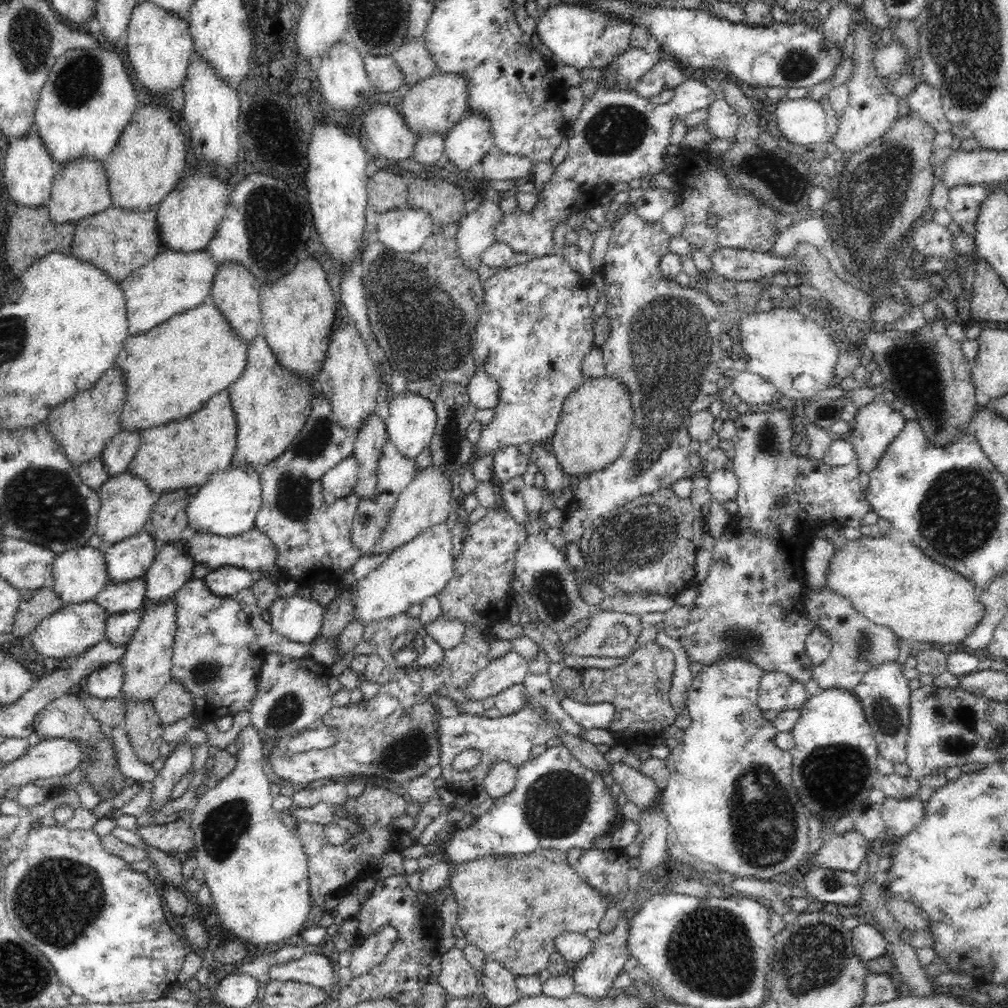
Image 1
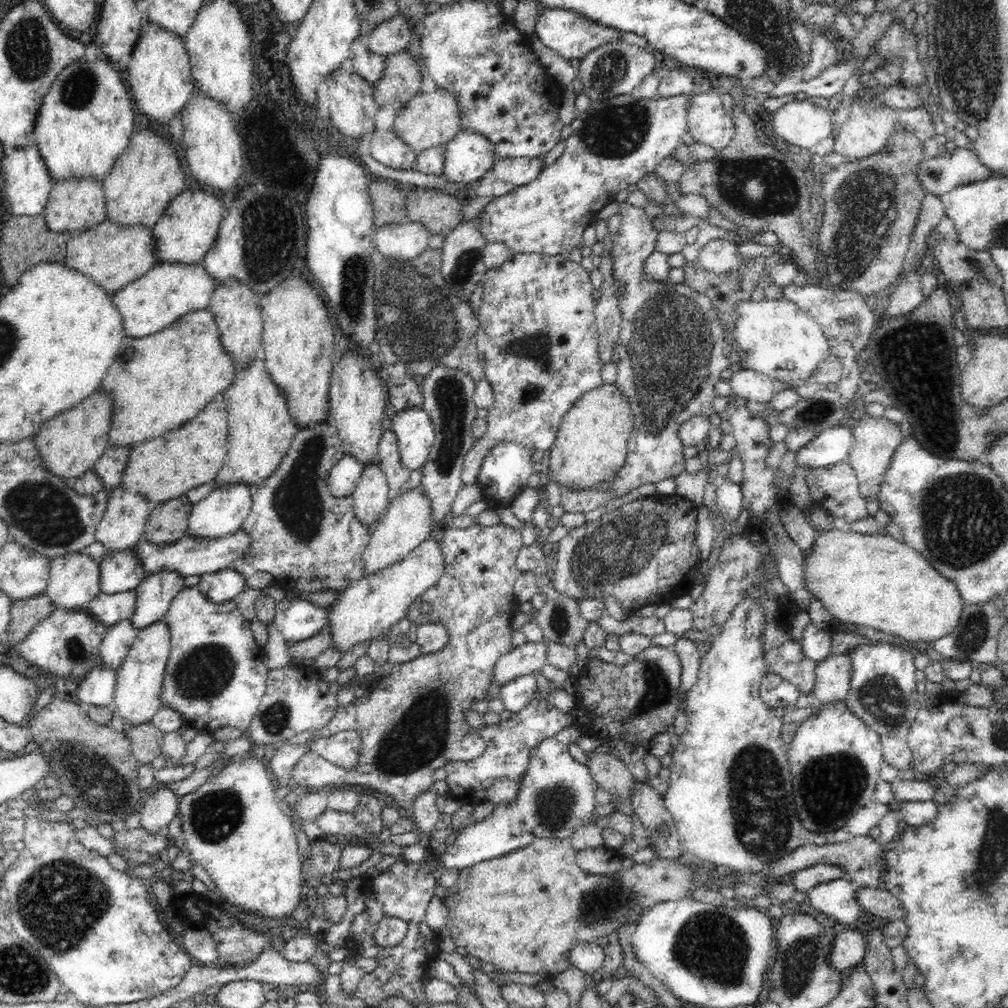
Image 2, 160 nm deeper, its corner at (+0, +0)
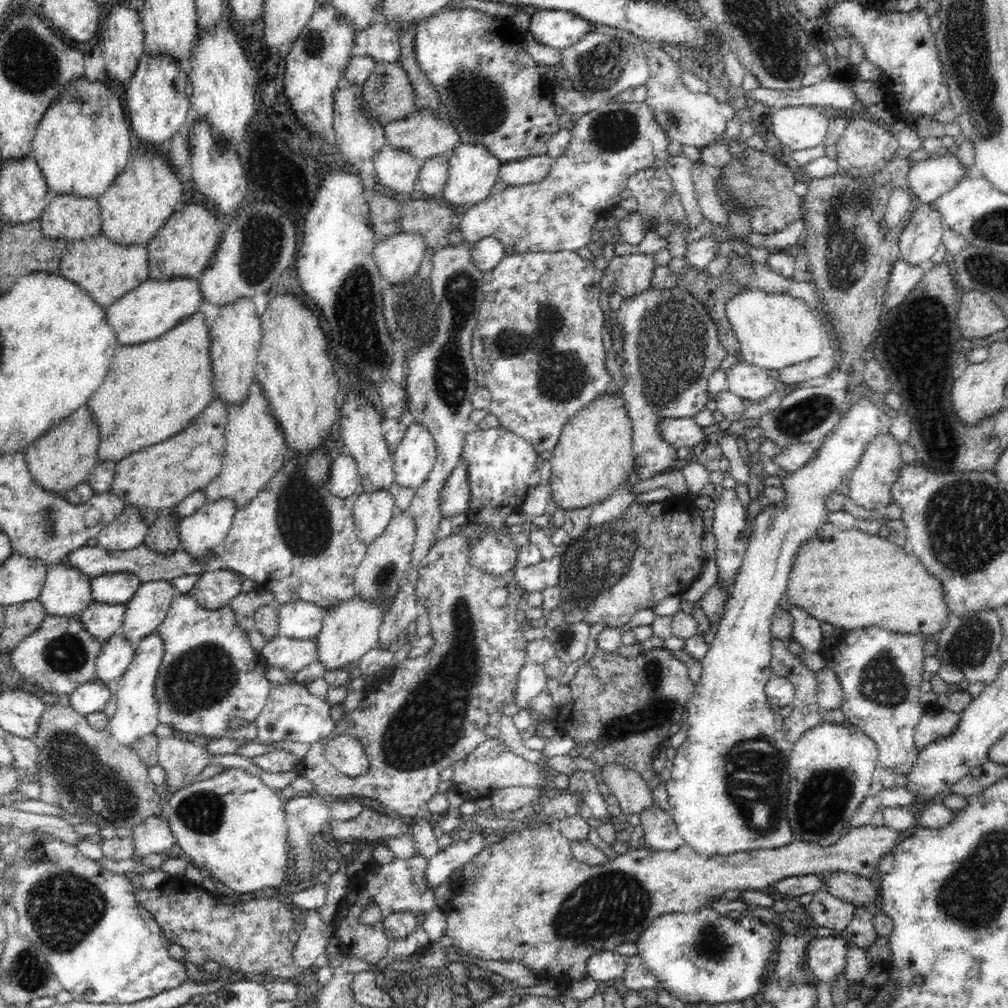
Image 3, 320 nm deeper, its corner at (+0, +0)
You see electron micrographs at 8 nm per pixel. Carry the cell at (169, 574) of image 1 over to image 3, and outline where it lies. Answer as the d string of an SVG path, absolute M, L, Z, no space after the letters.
M156 580L142 583L127 602L121 634L130 641L134 651L146 636L157 633L176 595L171 580Z

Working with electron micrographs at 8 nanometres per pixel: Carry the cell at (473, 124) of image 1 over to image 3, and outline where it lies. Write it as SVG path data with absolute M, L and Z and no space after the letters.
M462 143L449 154L449 176L444 185L442 200L448 205L470 208L476 204L485 202L492 188L499 179L501 162L492 157L483 145L477 143Z

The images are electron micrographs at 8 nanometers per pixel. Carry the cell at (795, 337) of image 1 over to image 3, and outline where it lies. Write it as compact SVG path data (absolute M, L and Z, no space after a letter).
M747 288L732 295L725 313L739 341L739 357L744 363L772 371L815 357L826 347L826 337L810 305L788 294L770 294Z

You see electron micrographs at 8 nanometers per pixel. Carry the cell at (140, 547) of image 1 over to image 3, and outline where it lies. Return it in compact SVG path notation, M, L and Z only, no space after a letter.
M112 572L91 579L94 601L127 604L143 582L130 572Z

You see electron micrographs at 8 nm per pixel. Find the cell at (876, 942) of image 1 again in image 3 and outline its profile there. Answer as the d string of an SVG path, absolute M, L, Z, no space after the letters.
M842 933L820 938L812 936L805 962L813 978L821 983L831 984L842 975L849 946Z

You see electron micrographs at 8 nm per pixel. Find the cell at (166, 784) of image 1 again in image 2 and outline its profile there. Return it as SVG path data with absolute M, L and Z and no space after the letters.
M166 786L146 794L140 806L140 827L152 834L166 831L168 824L176 816L178 801L179 797Z

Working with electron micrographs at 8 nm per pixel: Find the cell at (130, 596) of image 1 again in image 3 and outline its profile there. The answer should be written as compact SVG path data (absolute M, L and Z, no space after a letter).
M93 601L79 615L80 623L94 639L108 641L122 633L127 605Z

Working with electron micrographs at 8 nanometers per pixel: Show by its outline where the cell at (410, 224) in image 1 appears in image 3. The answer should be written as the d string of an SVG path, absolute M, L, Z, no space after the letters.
M398 232L376 243L373 259L382 279L392 286L406 285L418 273L426 249L421 234Z

